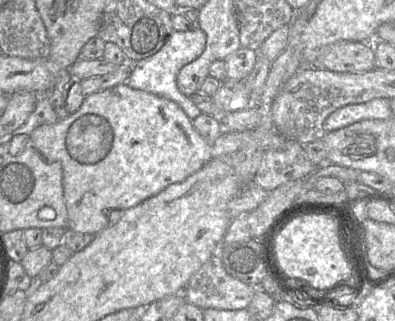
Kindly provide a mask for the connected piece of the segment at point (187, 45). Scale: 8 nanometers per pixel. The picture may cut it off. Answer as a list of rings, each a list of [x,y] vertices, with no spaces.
[[[199,27],[191,31],[173,31],[157,53],[133,64],[133,71],[126,83],[134,89],[146,91],[176,102],[193,121],[202,112],[189,96],[184,95],[179,90],[177,75],[184,66],[197,59],[203,53],[206,41],[205,32]]]

